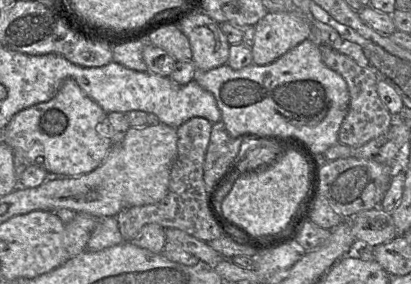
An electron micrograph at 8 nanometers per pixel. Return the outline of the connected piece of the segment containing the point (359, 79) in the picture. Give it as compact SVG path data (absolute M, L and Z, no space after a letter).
M319 45L319 49L323 63L344 78L350 94L349 109L338 133L339 143L347 146L361 146L386 133L395 117L390 114L379 98L376 75L368 68L359 65L349 56L328 45Z

